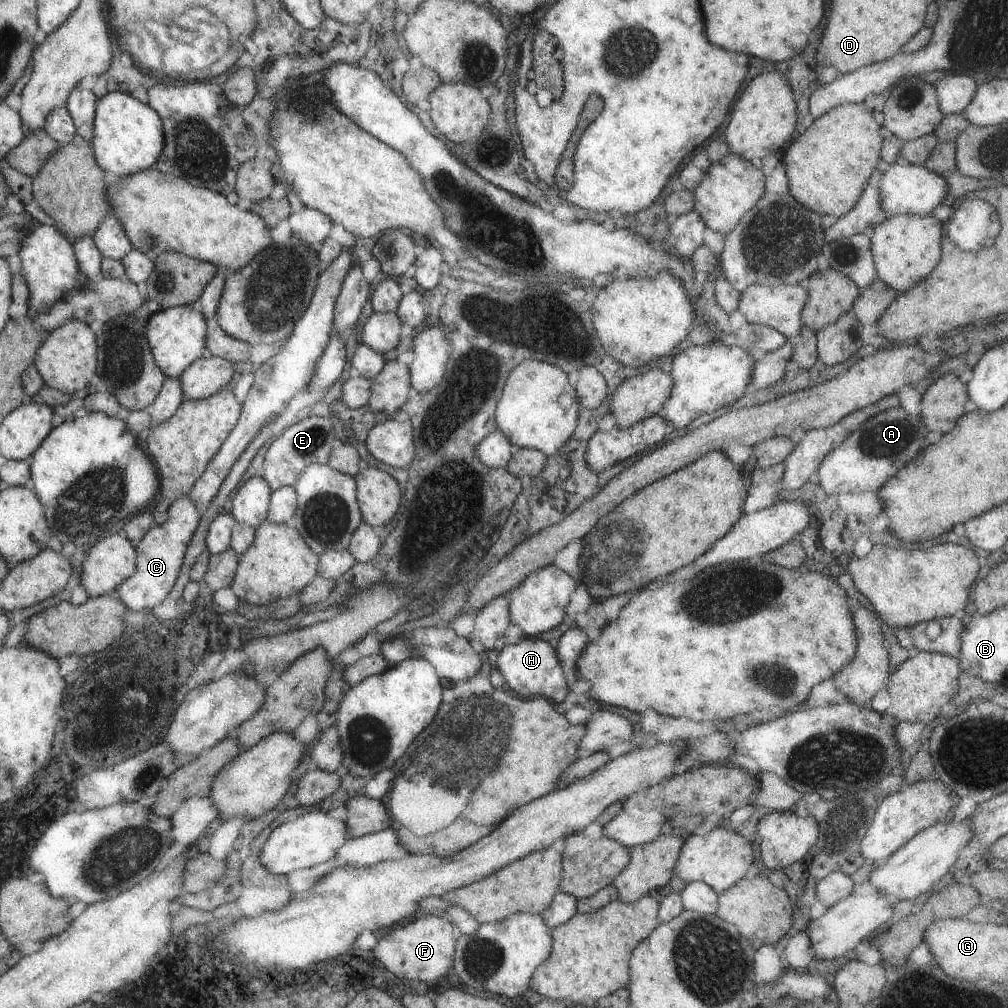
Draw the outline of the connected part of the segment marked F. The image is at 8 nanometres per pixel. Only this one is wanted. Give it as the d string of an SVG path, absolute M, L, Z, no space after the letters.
M449 905L442 916L426 915L391 930L375 944L373 956L381 962L385 972L395 977L432 984L451 970L455 940L461 934L473 934L478 926L479 923L466 910Z

